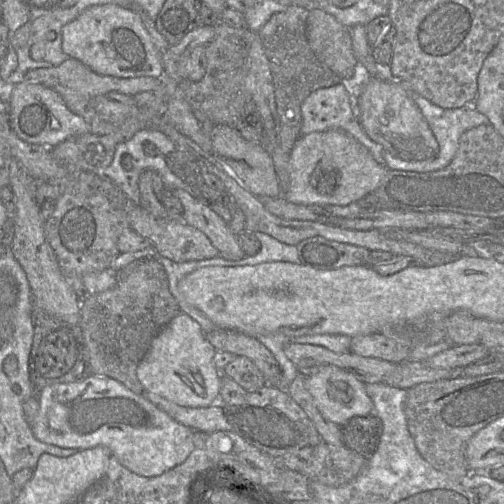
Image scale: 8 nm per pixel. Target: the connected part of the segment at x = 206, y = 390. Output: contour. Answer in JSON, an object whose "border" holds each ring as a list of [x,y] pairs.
{"border":[[[180,312],[153,338],[148,352],[138,364],[137,378],[145,390],[178,405],[209,407],[218,402],[221,386],[221,371],[213,363],[215,352],[199,323]]]}

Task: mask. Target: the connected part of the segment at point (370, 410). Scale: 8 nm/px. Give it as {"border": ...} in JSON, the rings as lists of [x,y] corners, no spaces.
{"border":[[[323,365],[316,372],[305,378],[305,387],[311,394],[322,416],[343,425],[352,417],[374,414],[374,405],[366,392],[366,384],[352,373],[333,365]]]}

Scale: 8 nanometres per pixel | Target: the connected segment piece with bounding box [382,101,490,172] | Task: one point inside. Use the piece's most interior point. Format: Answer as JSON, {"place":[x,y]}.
{"place":[447,129]}

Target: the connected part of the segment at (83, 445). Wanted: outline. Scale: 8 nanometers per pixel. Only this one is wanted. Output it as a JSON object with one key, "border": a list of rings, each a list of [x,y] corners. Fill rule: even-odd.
{"border":[[[106,376],[48,385],[39,392],[38,401],[39,410],[30,422],[38,440],[80,450],[105,446],[120,464],[140,476],[159,476],[184,462],[194,449],[193,429]]]}

